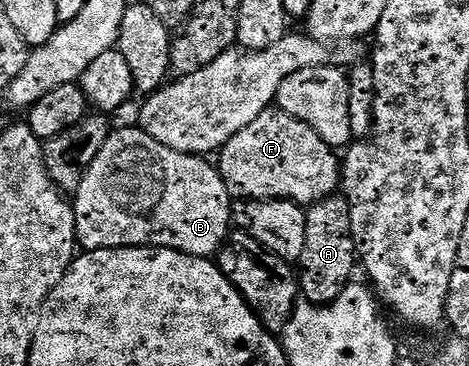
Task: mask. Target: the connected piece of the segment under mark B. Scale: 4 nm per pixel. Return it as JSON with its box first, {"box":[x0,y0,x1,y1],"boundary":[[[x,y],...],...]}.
{"box":[72,126,232,257],"boundary":[[[138,126],[122,128],[119,132],[118,129],[111,131],[110,137],[106,139],[100,150],[100,154],[96,154],[96,158],[88,166],[77,192],[73,193],[72,196],[77,243],[87,252],[95,252],[101,248],[171,248],[177,252],[192,254],[193,256],[217,257],[232,232],[232,197],[228,186],[222,181],[221,171],[215,165],[213,168],[208,161],[210,160],[201,155],[190,155],[169,149],[168,146],[156,142],[156,139],[150,137]]]}

